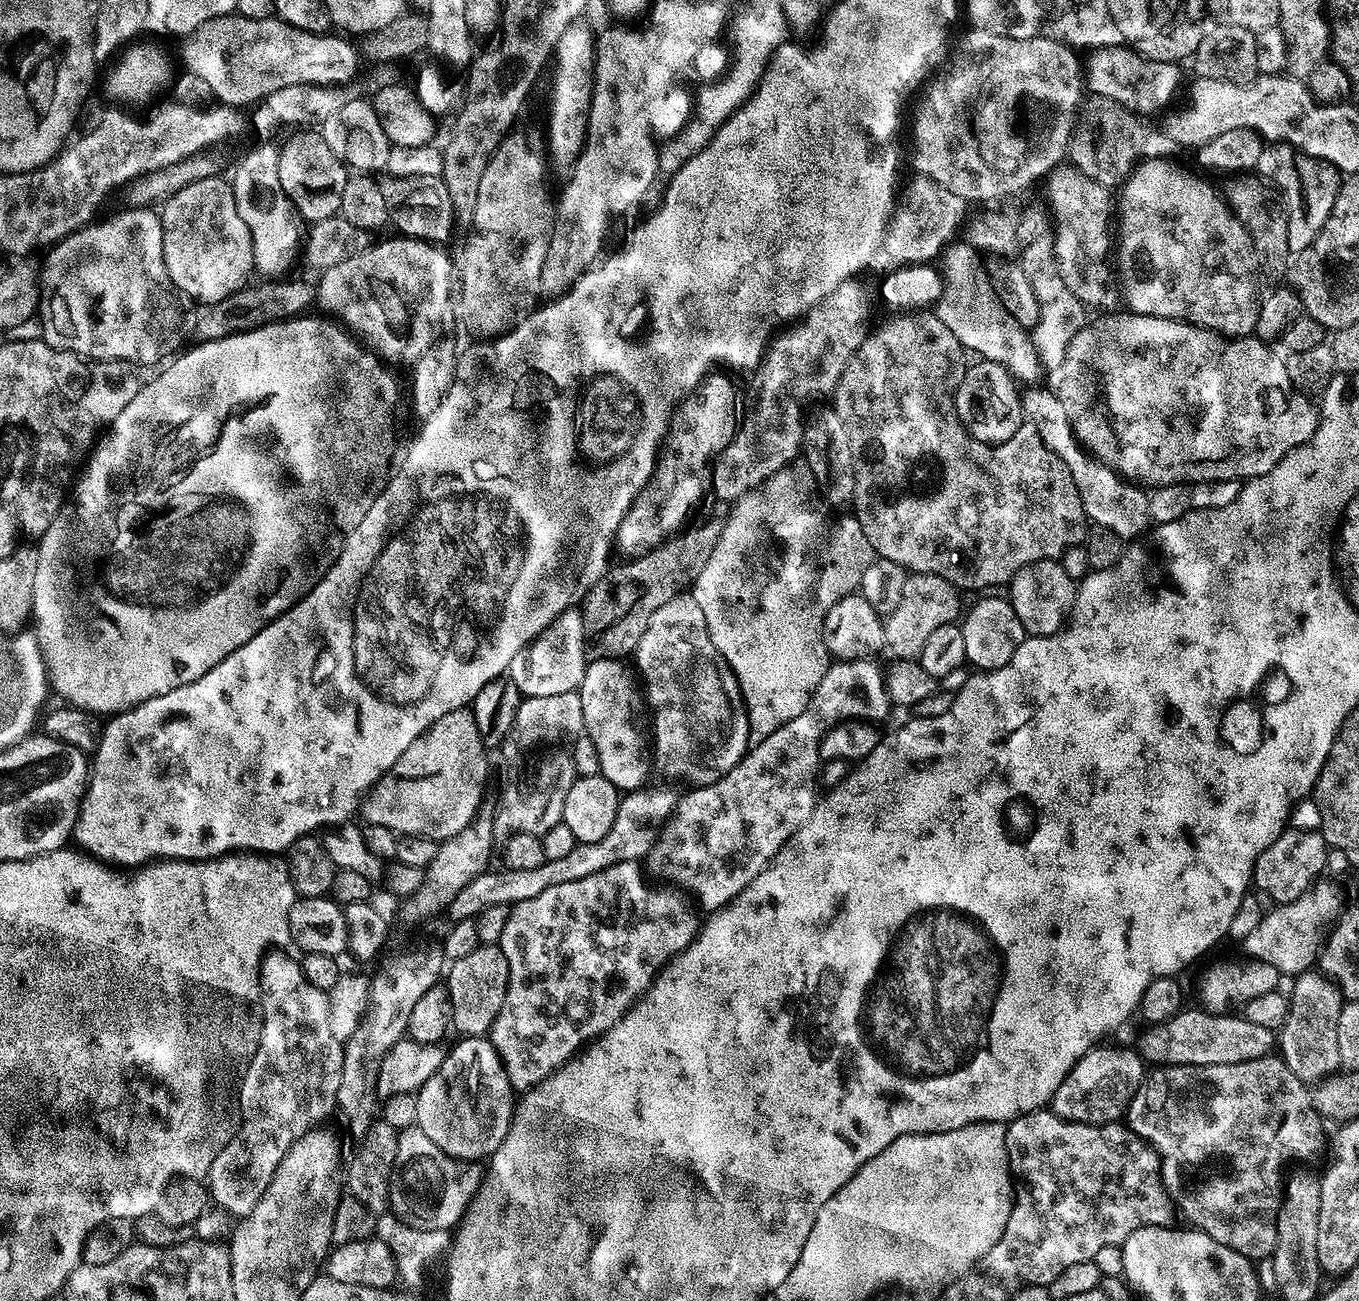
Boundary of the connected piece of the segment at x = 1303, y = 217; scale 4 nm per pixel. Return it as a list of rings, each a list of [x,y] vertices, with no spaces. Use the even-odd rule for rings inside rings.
[[[1269,143],[1262,150],[1255,171],[1275,189],[1282,201],[1289,253],[1298,254],[1306,250],[1306,246],[1310,246],[1314,238],[1318,238],[1322,226],[1326,226],[1326,218],[1330,218],[1334,198],[1342,183],[1341,173],[1324,160],[1305,156],[1288,144],[1274,143]]]

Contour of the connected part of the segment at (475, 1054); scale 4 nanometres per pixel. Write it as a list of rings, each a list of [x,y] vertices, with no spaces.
[[[465,1036],[456,1041],[458,1042],[452,1049],[447,1049],[442,1066],[438,1066],[438,1070],[415,1093],[415,1127],[434,1144],[437,1151],[444,1152],[455,1160],[480,1162],[491,1157],[498,1150],[498,1146],[502,1146],[502,1138],[506,1138],[506,1130],[510,1130],[514,1090],[489,1039],[484,1036]]]

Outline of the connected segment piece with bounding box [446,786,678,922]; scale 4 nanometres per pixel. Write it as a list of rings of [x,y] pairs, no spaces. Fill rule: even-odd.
[[[651,786],[637,788],[635,792],[621,795],[618,814],[614,814],[614,823],[601,840],[576,844],[574,850],[570,850],[570,854],[545,860],[542,866],[534,866],[534,870],[504,868],[499,870],[500,872],[481,872],[448,901],[446,911],[449,921],[471,920],[490,906],[511,906],[518,902],[526,902],[526,898],[535,898],[537,894],[542,894],[542,890],[550,890],[550,886],[558,886],[561,882],[575,882],[578,878],[598,874],[598,870],[606,870],[606,866],[614,866],[618,862],[643,861],[643,856],[647,857],[651,853],[652,845],[658,839],[657,829],[652,829],[652,824],[666,825],[676,809],[677,799],[678,792],[674,789]]]

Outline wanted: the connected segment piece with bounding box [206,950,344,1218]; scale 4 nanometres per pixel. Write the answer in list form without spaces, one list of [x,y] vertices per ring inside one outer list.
[[[270,950],[264,956],[264,961],[260,964],[260,999],[258,1001],[258,1043],[256,1045],[256,1053],[253,1054],[252,1060],[244,1069],[238,1081],[238,1123],[235,1125],[232,1137],[226,1142],[226,1146],[222,1146],[222,1150],[218,1150],[218,1154],[214,1158],[214,1162],[210,1162],[206,1173],[206,1189],[210,1197],[211,1203],[227,1212],[233,1218],[243,1218],[249,1216],[254,1210],[254,1206],[258,1206],[258,1198],[262,1198],[262,1194],[266,1194],[266,1186],[270,1186],[270,1178],[274,1178],[274,1170],[278,1170],[278,1166],[282,1162],[282,1158],[286,1158],[286,1154],[290,1150],[290,1146],[294,1146],[296,1142],[303,1139],[308,1132],[313,1131],[328,1115],[333,1115],[336,1108],[336,1095],[338,1094],[338,1086],[342,1082],[342,1058],[344,1057],[343,1043],[334,1042],[330,1034],[330,1010],[328,1009],[327,991],[316,989],[304,976],[304,972],[299,966],[297,957],[287,956],[284,950]]]

